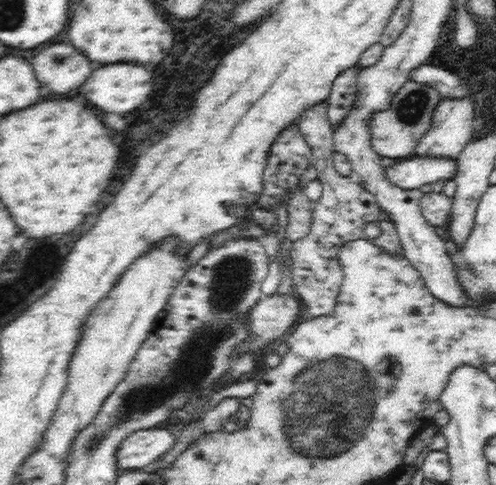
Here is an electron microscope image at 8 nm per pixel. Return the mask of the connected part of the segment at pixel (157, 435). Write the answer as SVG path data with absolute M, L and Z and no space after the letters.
M158 427L130 433L118 448L115 457L118 468L144 469L168 452L174 435Z

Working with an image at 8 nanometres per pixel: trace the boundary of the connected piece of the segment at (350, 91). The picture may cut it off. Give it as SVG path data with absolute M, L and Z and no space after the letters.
M358 66L340 72L332 82L328 100L328 121L336 128L350 113L357 92L357 77L362 69Z

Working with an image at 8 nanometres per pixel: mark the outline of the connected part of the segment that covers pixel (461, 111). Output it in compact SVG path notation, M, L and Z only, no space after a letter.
M471 98L439 100L430 130L420 138L412 156L458 158L474 136L475 106Z

